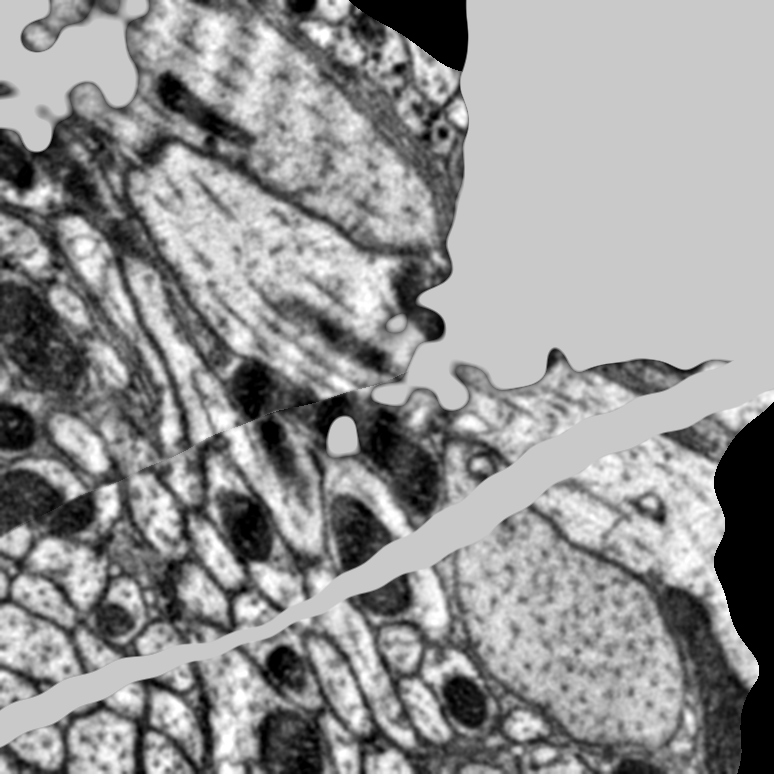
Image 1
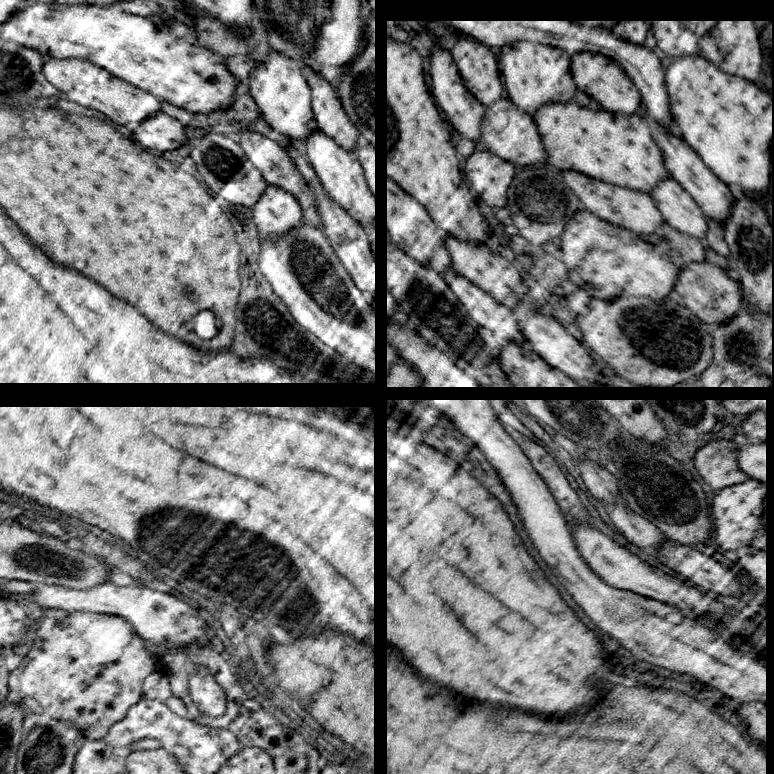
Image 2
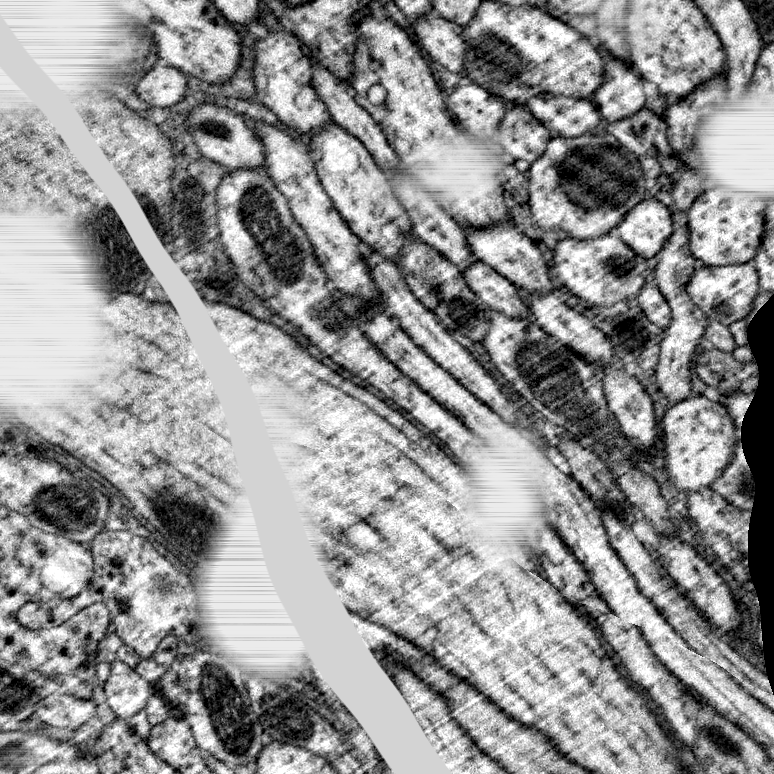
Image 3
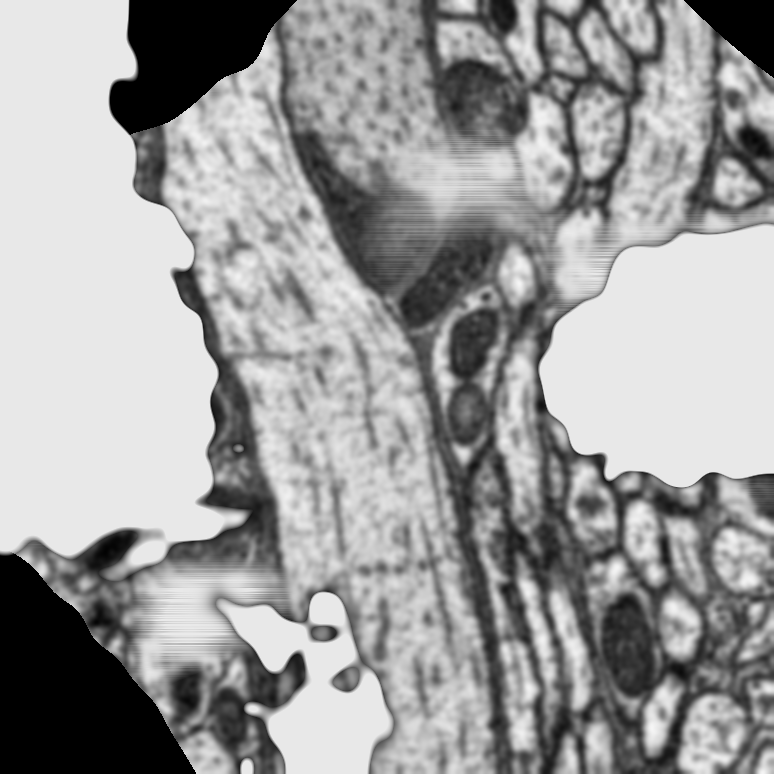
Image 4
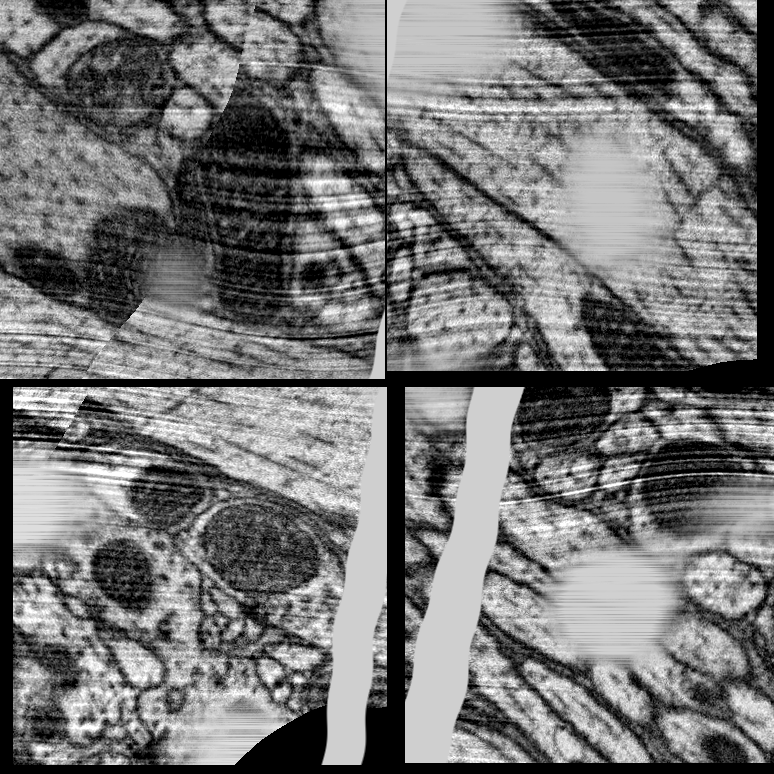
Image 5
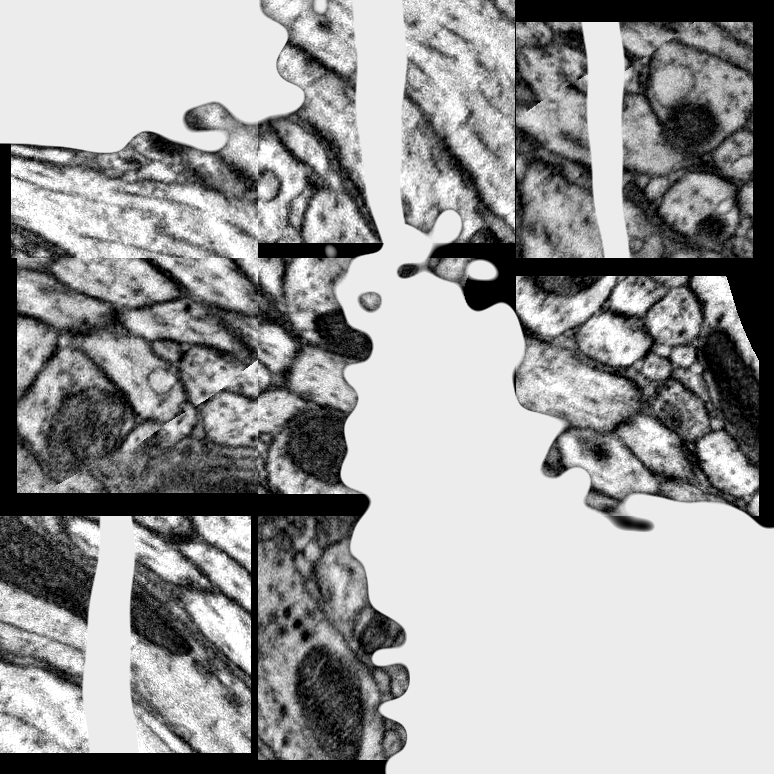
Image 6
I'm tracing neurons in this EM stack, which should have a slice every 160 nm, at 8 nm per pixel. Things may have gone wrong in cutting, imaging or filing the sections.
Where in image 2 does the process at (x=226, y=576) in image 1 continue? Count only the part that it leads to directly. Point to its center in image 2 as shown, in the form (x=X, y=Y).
(x=485, y=310)

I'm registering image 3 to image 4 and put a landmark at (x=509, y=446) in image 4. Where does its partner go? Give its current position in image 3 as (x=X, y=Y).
(x=389, y=317)

